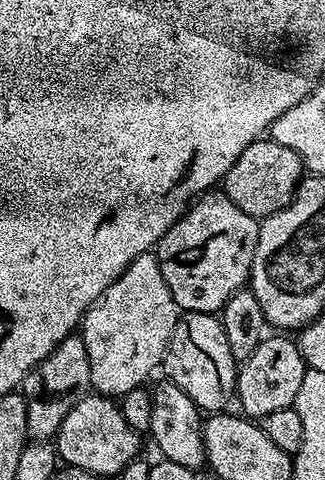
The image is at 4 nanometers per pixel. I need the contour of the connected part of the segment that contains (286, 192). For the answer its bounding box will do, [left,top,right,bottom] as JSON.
[223,137,303,221]

